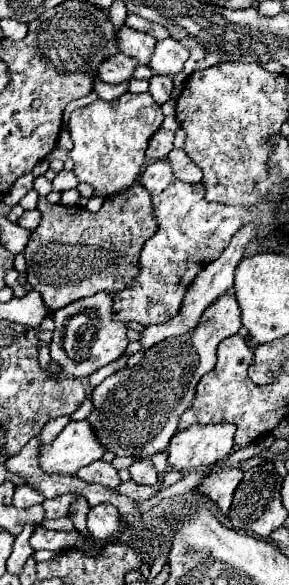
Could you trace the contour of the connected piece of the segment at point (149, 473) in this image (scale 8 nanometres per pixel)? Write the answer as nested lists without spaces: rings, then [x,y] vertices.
[[[142,459],[142,461],[134,463],[130,467],[130,473],[132,473],[132,481],[138,485],[156,485],[156,481],[158,481],[156,469],[150,459]]]

